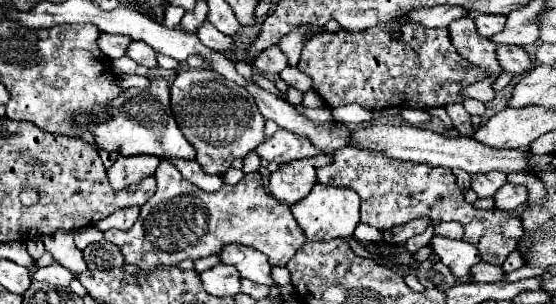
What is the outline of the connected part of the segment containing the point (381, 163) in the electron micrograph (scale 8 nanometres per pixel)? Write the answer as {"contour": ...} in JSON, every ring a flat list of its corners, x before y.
{"contour":[[346,145,346,147,342,147,334,153,330,165,324,165,324,167,318,169,318,181,324,183,324,185,338,185,338,187,354,189,362,199,362,209,360,209,362,223,368,223,368,225,372,225,380,231,390,229,394,225,408,223,410,219,416,219,416,217,422,217,422,215,428,215,434,221,458,221,464,227,462,241,472,243,480,251,482,261,486,261,486,263,502,265,504,259,508,257,508,253,516,249,518,239,524,233,522,221,516,219,516,217,510,217,506,211,500,211,500,209,480,211,480,209,474,209,470,203,466,203,464,195,460,193,460,189,456,185,456,177,450,169,422,165,422,163,414,163,414,161,392,159,392,157,384,155,382,151,370,151,370,149,360,149,360,147,354,147,354,145]]}

